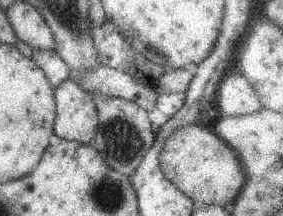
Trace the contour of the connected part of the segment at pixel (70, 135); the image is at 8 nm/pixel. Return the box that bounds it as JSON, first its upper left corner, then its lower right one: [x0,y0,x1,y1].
[52,79,98,145]

